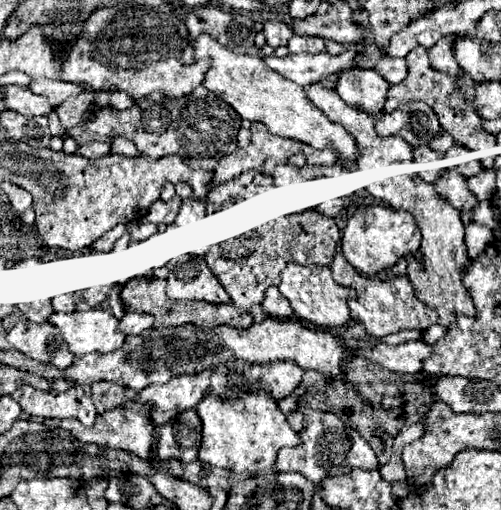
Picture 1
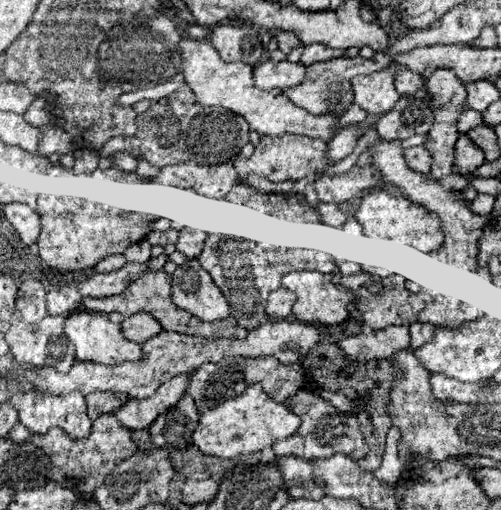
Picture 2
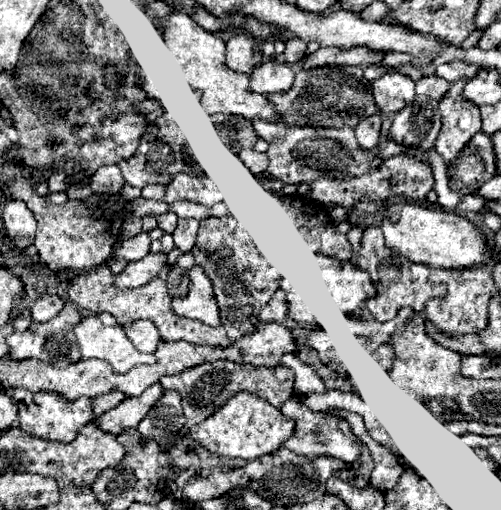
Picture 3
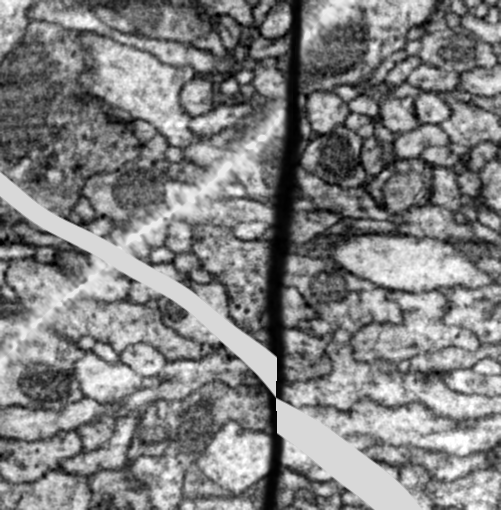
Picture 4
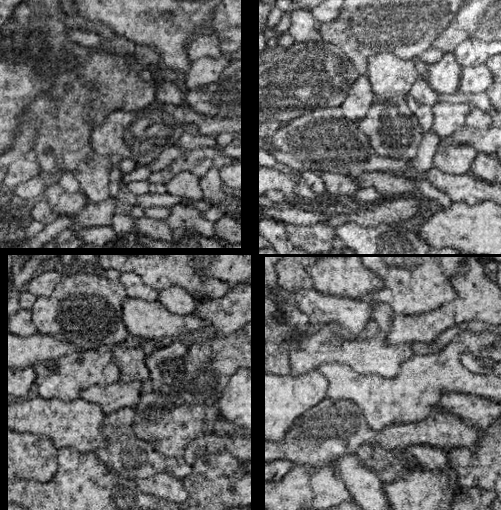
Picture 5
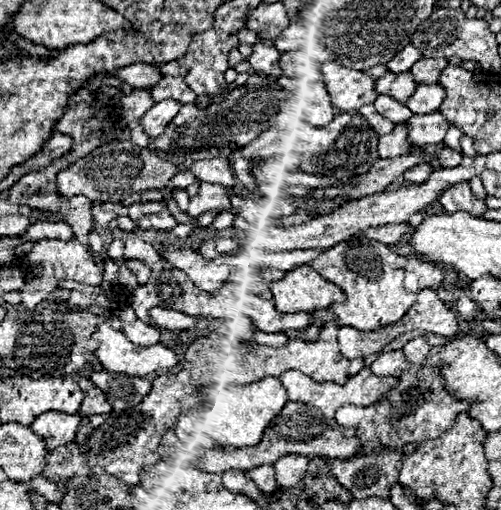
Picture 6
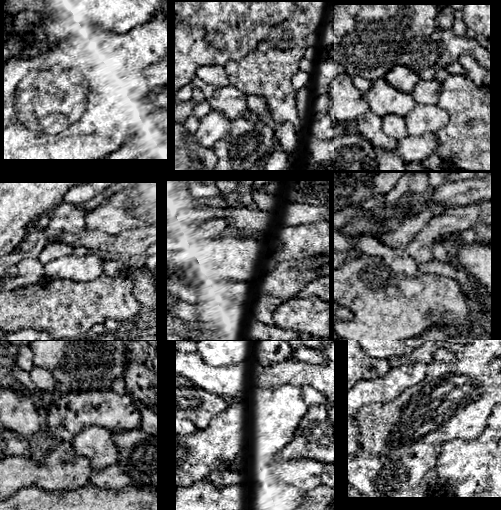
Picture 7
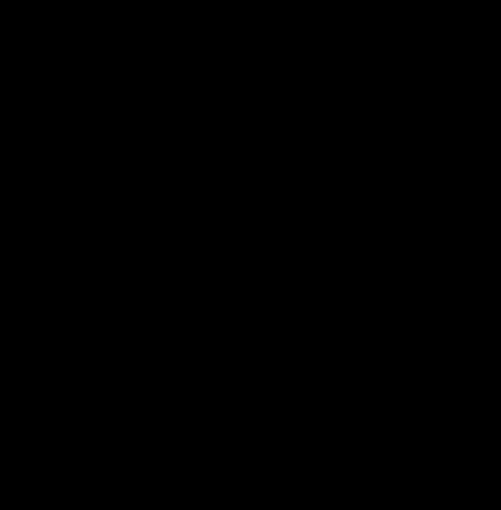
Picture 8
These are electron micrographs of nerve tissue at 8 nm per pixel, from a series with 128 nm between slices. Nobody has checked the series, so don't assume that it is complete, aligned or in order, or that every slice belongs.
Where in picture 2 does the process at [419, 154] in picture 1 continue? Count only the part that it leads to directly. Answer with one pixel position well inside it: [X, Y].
[419, 157]

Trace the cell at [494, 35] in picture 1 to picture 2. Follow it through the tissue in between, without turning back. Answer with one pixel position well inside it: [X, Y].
[487, 38]

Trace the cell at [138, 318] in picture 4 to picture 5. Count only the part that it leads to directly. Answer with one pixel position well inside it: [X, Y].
[159, 266]

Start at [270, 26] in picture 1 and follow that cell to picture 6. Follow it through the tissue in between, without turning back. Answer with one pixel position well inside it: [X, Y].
[266, 59]

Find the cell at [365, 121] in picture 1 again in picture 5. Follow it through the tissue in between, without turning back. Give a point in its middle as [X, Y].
[479, 300]

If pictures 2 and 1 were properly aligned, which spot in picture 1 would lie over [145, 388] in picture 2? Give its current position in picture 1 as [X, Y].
[152, 389]

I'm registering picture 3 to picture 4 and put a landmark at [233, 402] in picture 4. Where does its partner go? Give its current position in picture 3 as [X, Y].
[237, 382]

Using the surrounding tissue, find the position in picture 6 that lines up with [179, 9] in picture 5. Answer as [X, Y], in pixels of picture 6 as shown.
[152, 43]

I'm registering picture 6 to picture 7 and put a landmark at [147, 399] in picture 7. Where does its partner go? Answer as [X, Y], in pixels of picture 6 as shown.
[96, 386]

